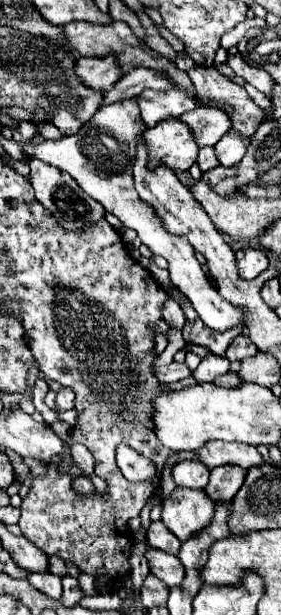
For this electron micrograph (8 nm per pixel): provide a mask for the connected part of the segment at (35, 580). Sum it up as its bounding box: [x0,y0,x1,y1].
[29,573,61,599]

